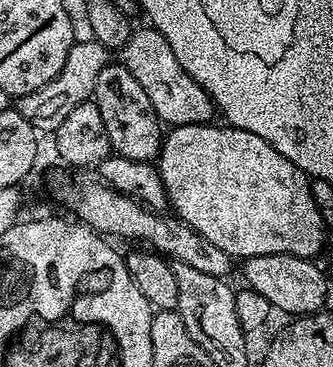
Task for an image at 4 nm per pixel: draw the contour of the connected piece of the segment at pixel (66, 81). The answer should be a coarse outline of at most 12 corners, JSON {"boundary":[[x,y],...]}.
{"boundary":[[73,42],[62,72],[19,98],[20,114],[37,132],[95,95],[110,52]]}

